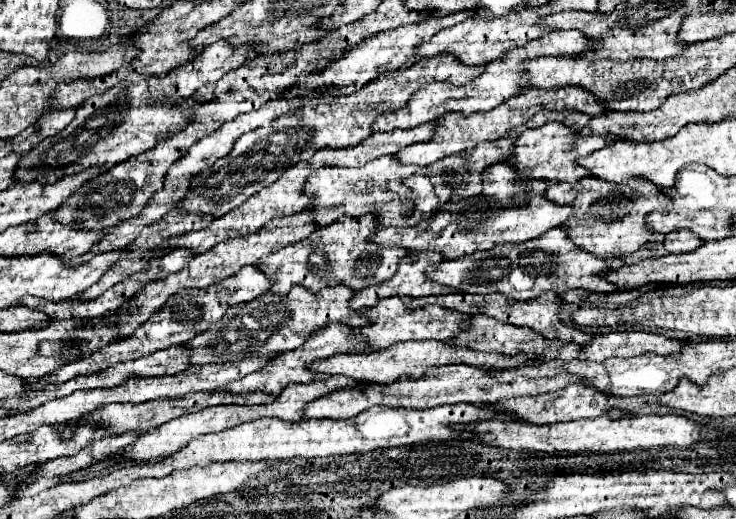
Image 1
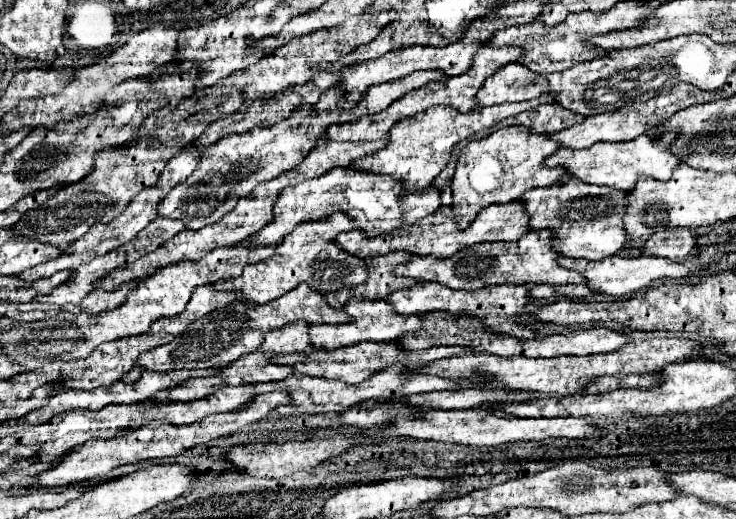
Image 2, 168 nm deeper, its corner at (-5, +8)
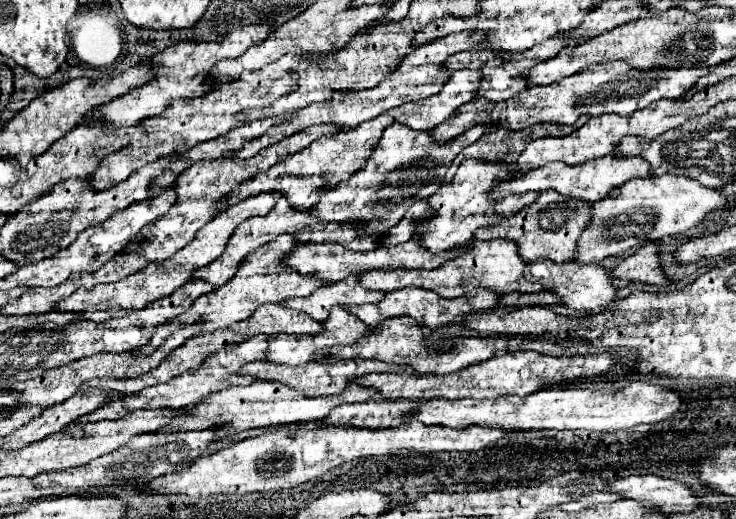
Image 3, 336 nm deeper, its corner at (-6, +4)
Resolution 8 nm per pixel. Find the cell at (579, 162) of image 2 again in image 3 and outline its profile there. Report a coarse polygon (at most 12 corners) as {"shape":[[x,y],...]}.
{"shape":[[640,157],[556,163],[498,183],[488,199],[554,189],[594,203],[648,177]]}

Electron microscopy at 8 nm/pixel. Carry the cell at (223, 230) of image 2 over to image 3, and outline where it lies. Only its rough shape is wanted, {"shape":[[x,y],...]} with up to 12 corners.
{"shape":[[280,193],[230,205],[162,263],[78,287],[54,303],[100,323],[172,295],[224,253],[230,233],[268,214]]}

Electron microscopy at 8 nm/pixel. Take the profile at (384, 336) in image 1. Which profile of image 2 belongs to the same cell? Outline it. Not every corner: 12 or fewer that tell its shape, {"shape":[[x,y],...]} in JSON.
{"shape":[[353,297],[353,321],[313,325],[315,347],[397,341],[423,327],[385,299]]}

